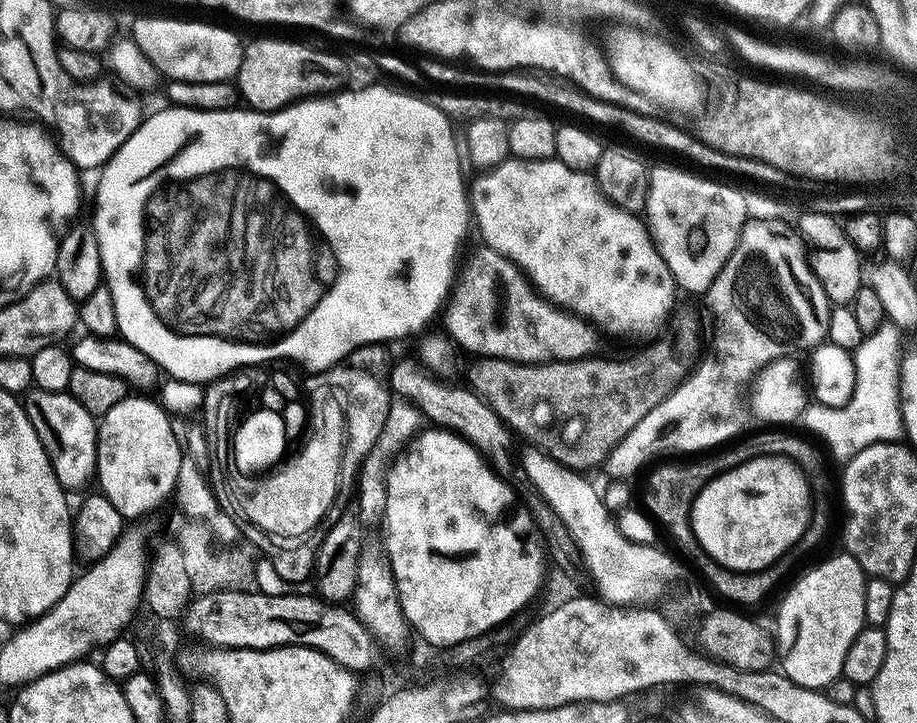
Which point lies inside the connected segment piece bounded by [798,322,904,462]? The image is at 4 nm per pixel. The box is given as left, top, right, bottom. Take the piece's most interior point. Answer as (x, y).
(872, 416)

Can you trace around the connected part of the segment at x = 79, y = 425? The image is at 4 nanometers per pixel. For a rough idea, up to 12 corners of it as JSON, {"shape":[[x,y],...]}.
{"shape":[[68,391],[22,403],[63,488],[96,474],[97,417]]}

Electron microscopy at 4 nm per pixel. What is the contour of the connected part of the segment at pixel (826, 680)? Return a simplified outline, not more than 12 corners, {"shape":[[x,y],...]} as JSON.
{"shape":[[838,552],[776,612],[778,668],[798,686],[844,675],[866,627],[866,577]]}

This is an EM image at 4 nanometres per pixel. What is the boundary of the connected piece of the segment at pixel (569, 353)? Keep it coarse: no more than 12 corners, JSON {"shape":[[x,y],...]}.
{"shape":[[484,246],[442,314],[457,349],[583,360],[597,325]]}

